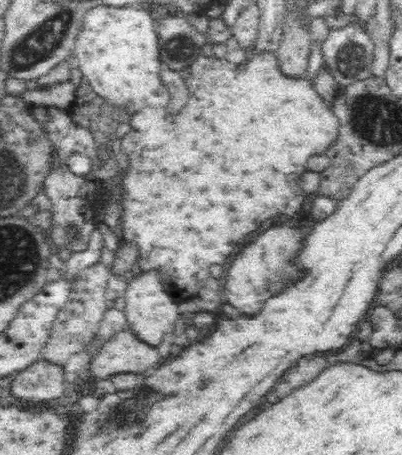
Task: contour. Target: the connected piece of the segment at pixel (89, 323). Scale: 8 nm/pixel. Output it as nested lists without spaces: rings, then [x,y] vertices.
[[[100,262],[91,264],[78,273],[73,281],[72,298],[65,304],[65,310],[60,310],[57,320],[53,323],[53,332],[42,350],[42,360],[49,360],[63,367],[71,354],[83,354],[85,344],[81,342],[81,338],[94,339],[99,323],[108,310],[105,304],[105,288],[109,276],[110,271]]]

